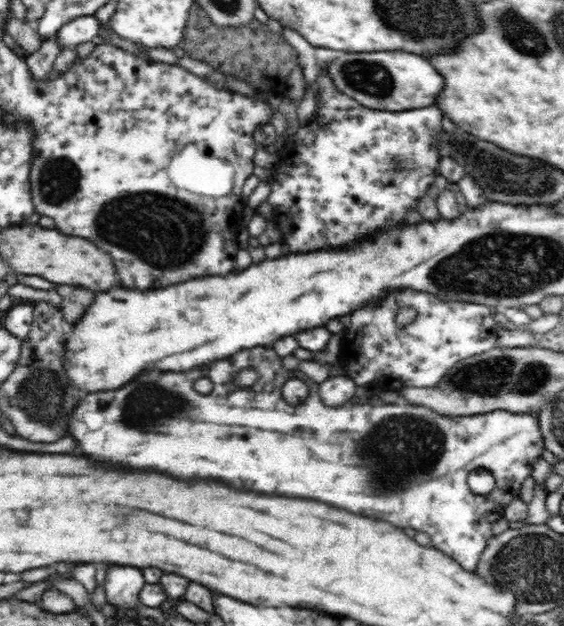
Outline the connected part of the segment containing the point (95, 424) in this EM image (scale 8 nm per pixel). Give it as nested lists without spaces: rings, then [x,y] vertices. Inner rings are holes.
[[[271,345],[255,346],[254,348],[238,351],[230,358],[218,359],[218,362],[214,362],[210,366],[194,368],[194,370],[190,370],[186,374],[182,374],[182,372],[180,374],[176,374],[176,372],[166,372],[166,374],[164,372],[144,372],[136,380],[132,380],[130,384],[122,386],[122,390],[88,394],[88,396],[84,396],[78,402],[78,408],[70,416],[68,436],[78,440],[78,446],[74,450],[76,454],[86,454],[86,456],[94,458],[96,462],[104,462],[108,466],[126,466],[130,470],[158,470],[160,474],[166,474],[166,476],[172,476],[172,478],[178,478],[178,480],[192,480],[192,478],[218,480],[218,482],[226,482],[226,484],[230,484],[234,488],[254,490],[254,492],[262,492],[262,494],[282,494],[282,496],[290,496],[290,498],[320,500],[320,502],[326,502],[330,506],[350,510],[354,514],[362,514],[364,516],[364,512],[366,512],[366,516],[370,516],[370,518],[386,520],[386,522],[390,522],[390,524],[401,529],[414,528],[414,530],[426,533],[430,537],[433,548],[452,557],[455,562],[458,562],[459,566],[472,573],[476,571],[482,554],[486,549],[488,539],[493,535],[491,531],[492,524],[500,515],[500,510],[511,502],[512,497],[510,493],[514,492],[514,490],[520,490],[522,482],[528,476],[531,476],[532,466],[534,466],[534,462],[538,460],[538,457],[544,454],[545,448],[537,413],[533,415],[511,413],[507,410],[494,410],[494,412],[486,414],[451,417],[438,414],[428,407],[412,405],[412,403],[409,404],[407,402],[373,406],[367,402],[353,404],[348,400],[344,406],[326,406],[319,395],[319,384],[308,378],[297,366],[293,371],[283,369],[282,357],[276,354]],[[244,370],[254,370],[258,375],[258,379],[252,386],[239,386],[236,384],[240,372],[244,372]],[[292,376],[304,380],[308,384],[308,390],[310,390],[310,394],[304,400],[304,404],[298,404],[298,406],[290,406],[282,398],[281,388],[284,386],[284,382],[288,382]],[[477,469],[488,470],[495,478],[494,488],[487,495],[474,494],[468,486],[468,474]]]

